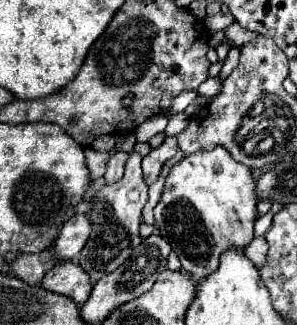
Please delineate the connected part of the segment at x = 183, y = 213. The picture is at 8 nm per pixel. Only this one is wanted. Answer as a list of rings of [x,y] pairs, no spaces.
[[[214,147],[210,151],[198,151],[194,155],[186,155],[170,169],[162,197],[154,207],[154,219],[156,227],[160,229],[160,235],[172,245],[172,251],[180,257],[182,269],[192,273],[192,279],[196,281],[204,279],[218,267],[218,259],[226,249],[230,247],[244,249],[254,237],[256,197],[254,197],[254,177],[250,167],[234,161],[224,147]]]

